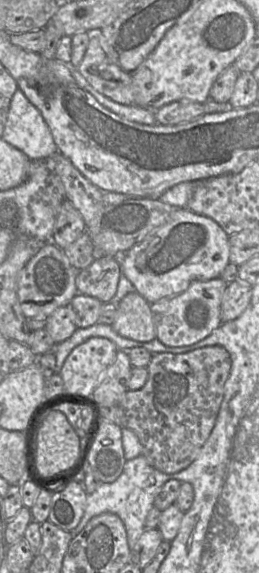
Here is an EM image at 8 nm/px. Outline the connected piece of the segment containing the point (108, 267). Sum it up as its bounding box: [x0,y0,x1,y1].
[76,257,122,303]

